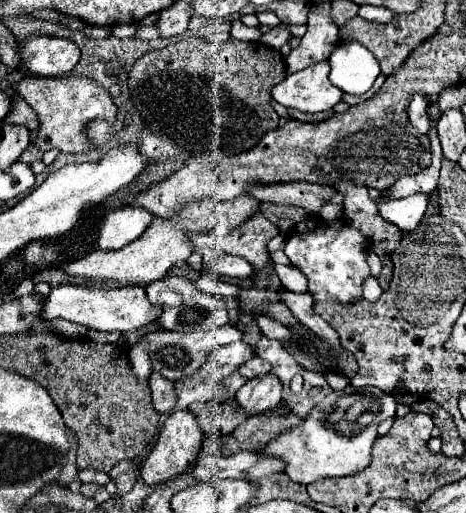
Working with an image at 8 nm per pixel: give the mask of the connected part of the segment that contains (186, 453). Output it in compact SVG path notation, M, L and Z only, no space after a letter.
M179 410L179 412L173 412L161 432L159 432L159 438L151 450L151 454L147 456L143 468L141 468L141 478L145 480L147 486L155 486L155 484L161 484L161 482L167 482L183 472L187 472L193 464L195 464L195 456L201 448L201 442L203 442L203 432L201 428L197 426L197 420L195 416L189 412L189 410Z

